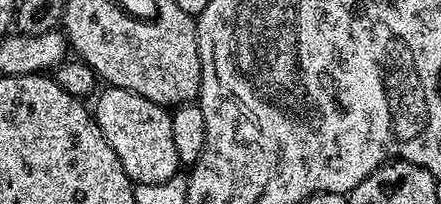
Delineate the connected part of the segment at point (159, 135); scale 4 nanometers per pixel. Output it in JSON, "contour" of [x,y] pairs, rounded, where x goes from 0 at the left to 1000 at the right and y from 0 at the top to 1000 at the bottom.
{"contour":[[[259,426],[236,441],[234,461],[227,451],[213,480],[211,569],[238,681],[247,681],[247,721],[265,740],[265,779],[274,779],[274,819],[299,892],[306,907],[354,907],[401,863],[410,814],[401,779],[401,721],[392,706],[385,549],[304,446]]]}

